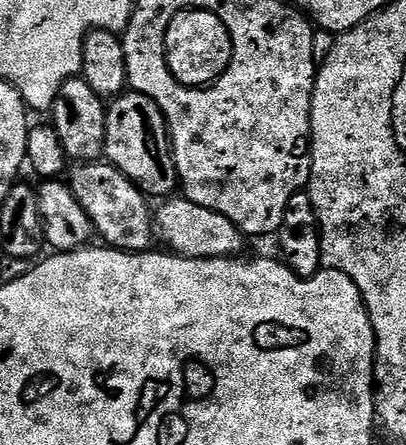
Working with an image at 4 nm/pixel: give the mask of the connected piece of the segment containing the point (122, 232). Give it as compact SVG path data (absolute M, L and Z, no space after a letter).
M106 161L80 163L70 168L71 192L77 197L81 209L89 213L92 228L104 244L114 247L116 251L149 251L152 250L151 238L157 232L153 226L153 207L150 207L148 196L144 195L135 184L116 169L115 164Z

